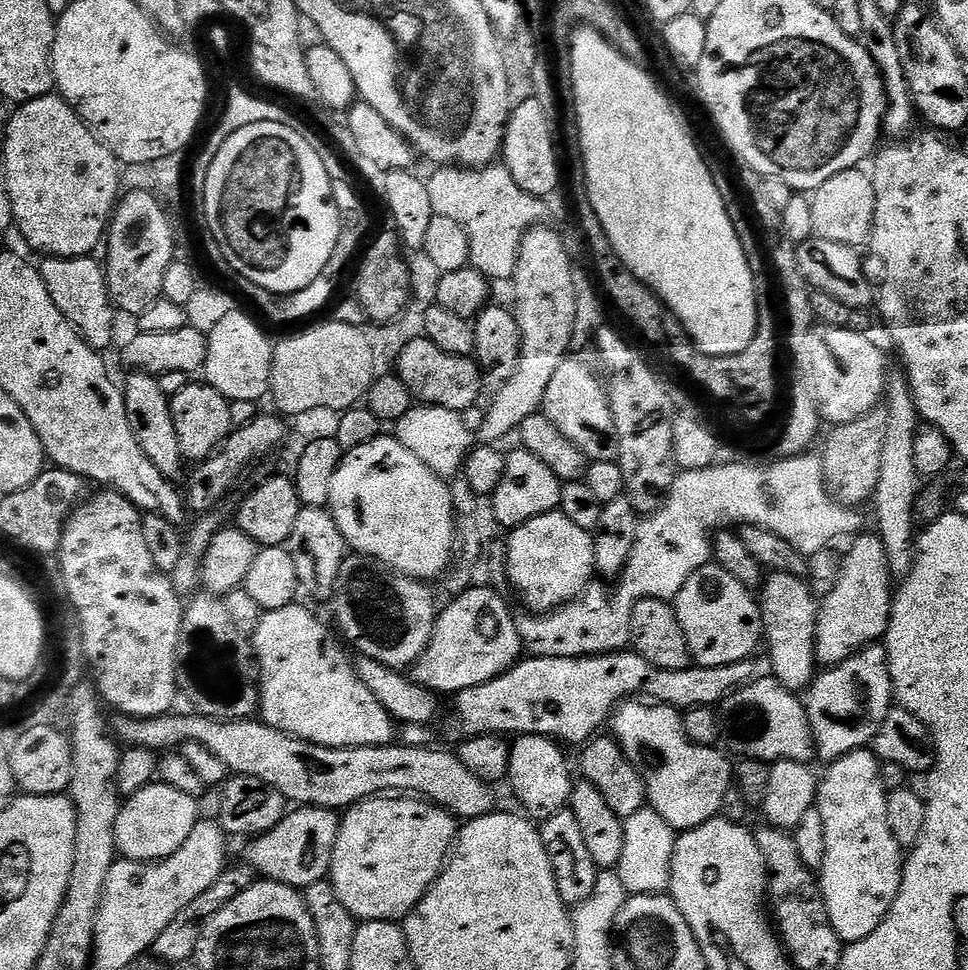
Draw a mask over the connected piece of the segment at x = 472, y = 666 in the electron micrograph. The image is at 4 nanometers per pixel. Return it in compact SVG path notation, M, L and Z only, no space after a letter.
M487 587L468 588L439 609L430 642L410 669L413 682L437 694L455 694L504 675L521 659L525 646L516 629L516 616L504 605L499 591Z

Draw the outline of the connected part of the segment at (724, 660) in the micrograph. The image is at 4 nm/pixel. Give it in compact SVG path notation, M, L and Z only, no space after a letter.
M715 562L702 566L682 586L674 601L676 617L682 626L682 634L686 634L688 648L692 652L693 661L699 666L726 666L730 662L749 659L756 647L761 647L764 623L760 617L760 605L757 597L734 574L721 568Z

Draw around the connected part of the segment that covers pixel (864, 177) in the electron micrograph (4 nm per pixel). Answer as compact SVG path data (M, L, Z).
M854 167L842 174L834 174L834 178L822 182L822 186L811 193L810 219L814 222L812 234L815 239L860 246L872 235L876 195L871 175L860 171L864 170Z

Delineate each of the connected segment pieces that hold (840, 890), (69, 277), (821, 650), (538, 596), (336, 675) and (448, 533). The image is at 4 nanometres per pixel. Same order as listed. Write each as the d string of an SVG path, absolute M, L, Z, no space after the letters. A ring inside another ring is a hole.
M859 748L841 760L831 761L827 765L828 773L822 776L816 790L814 806L822 814L826 829L826 862L822 862L818 879L826 910L830 914L830 926L834 926L834 934L838 934L845 945L862 942L862 938L870 938L870 934L878 930L902 886L906 856L894 834L890 834L890 822L886 818L888 793L880 780L880 766L881 761L876 759L875 752Z
M91 255L87 256L50 256L39 261L40 277L54 298L54 306L62 310L66 319L76 327L82 339L90 347L105 350L112 344L112 331L116 328L117 309L108 293L108 277L103 263Z
M857 535L852 548L843 553L838 586L818 604L816 658L824 666L840 664L868 645L883 641L888 619L892 616L894 577L888 568L886 550L879 536L864 535Z
M559 510L547 512L538 518L530 518L526 523L518 525L507 533L506 571L510 588L520 595L527 611L532 614L555 612L563 604L570 604L593 583L596 563L594 562L594 542L592 533L582 530L582 526L574 526L566 514Z
M300 602L282 606L282 610L264 612L256 631L251 633L250 644L254 649L254 660L258 665L258 691L260 694L259 715L264 723L274 730L282 730L287 736L297 736L311 744L327 748L353 748L393 743L397 725L382 702L366 690L358 678L353 661L348 661L343 650L328 640L324 624Z
M395 435L375 436L366 442L366 446L358 446L344 453L334 474L334 482L330 482L327 507L345 545L353 553L366 556L369 561L379 562L385 569L401 572L411 580L432 582L435 576L436 579L443 577L453 563L458 517L456 507L452 504L452 489L445 477L434 474L434 470L430 470L430 466L426 466L418 454L406 450L406 446L402 446Z

